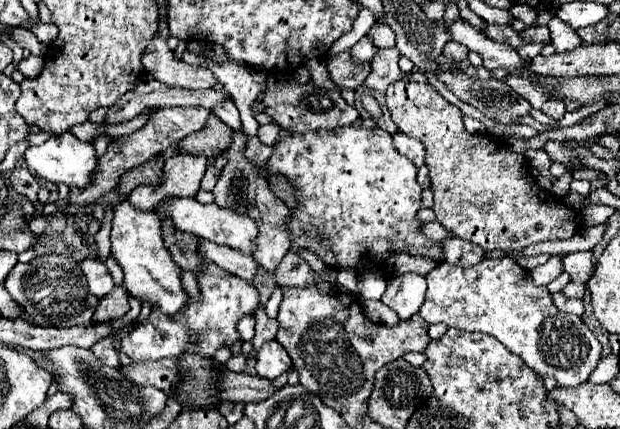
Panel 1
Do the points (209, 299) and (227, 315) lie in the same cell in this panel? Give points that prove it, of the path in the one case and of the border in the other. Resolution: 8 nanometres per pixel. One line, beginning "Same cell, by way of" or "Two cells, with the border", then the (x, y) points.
Same cell, by way of (220, 308)

